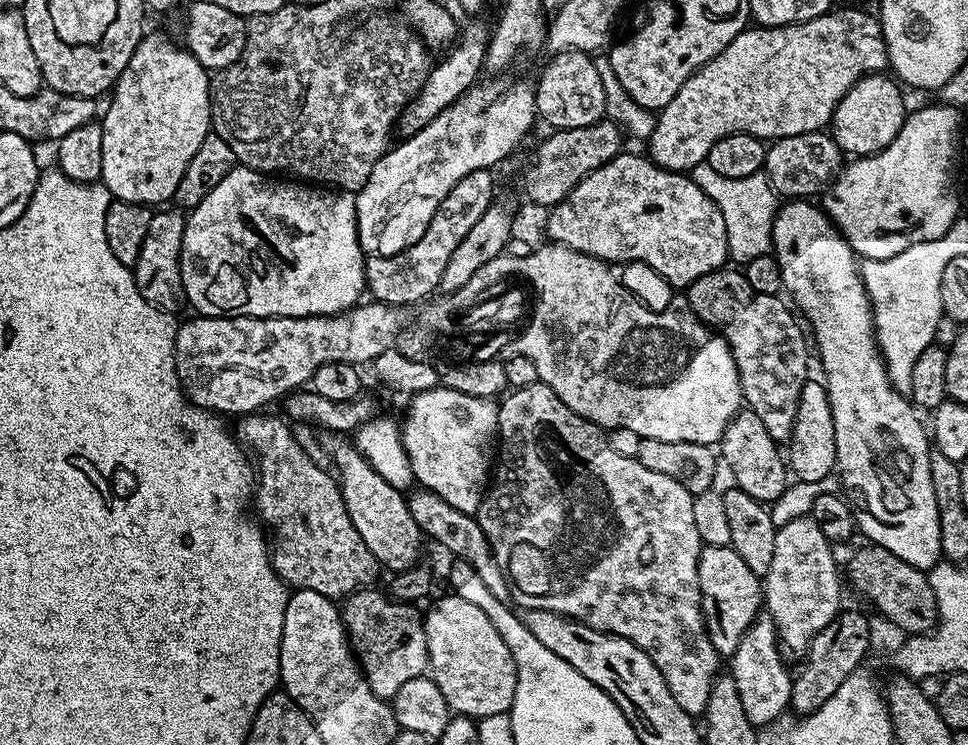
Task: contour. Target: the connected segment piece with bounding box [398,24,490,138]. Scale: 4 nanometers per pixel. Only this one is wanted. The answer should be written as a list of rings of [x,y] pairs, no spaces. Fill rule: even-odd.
[[[468,24],[465,28],[463,25],[454,47],[451,49],[453,52],[441,64],[439,61],[433,67],[422,90],[402,110],[398,121],[398,132],[401,137],[413,136],[418,134],[418,130],[422,130],[422,126],[430,126],[430,122],[434,122],[434,118],[438,118],[438,114],[442,114],[442,110],[449,108],[463,92],[467,92],[473,84],[481,79],[480,67],[483,69],[486,64],[489,39],[489,25]]]

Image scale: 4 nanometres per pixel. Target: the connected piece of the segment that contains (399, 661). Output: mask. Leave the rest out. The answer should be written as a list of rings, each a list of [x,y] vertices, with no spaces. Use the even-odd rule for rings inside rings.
[[[369,586],[351,592],[343,601],[344,631],[370,690],[383,700],[391,701],[410,678],[418,678],[429,671],[426,630],[421,609],[415,603],[392,599]],[[384,595],[384,596],[383,596]]]

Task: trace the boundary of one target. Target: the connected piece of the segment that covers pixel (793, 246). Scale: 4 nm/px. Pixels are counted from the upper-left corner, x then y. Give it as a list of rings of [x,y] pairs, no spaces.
[[[792,198],[787,201],[788,204],[779,209],[776,213],[776,220],[774,223],[772,223],[772,246],[771,251],[774,253],[776,261],[778,262],[778,266],[780,267],[780,273],[782,274],[782,282],[784,283],[783,291],[785,293],[789,292],[790,295],[792,295],[791,303],[795,305],[795,307],[798,309],[800,307],[799,315],[803,317],[803,319],[806,321],[808,319],[807,327],[810,329],[812,327],[812,332],[814,335],[816,335],[816,344],[814,340],[814,348],[816,351],[816,348],[818,351],[820,351],[820,364],[822,367],[824,367],[824,376],[822,376],[823,383],[827,387],[828,392],[828,398],[829,398],[829,404],[832,407],[833,412],[833,422],[834,422],[834,438],[837,440],[837,448],[836,448],[836,468],[838,469],[838,480],[839,483],[842,485],[842,492],[843,495],[846,497],[849,504],[852,505],[855,514],[856,514],[856,522],[858,525],[858,532],[859,535],[862,537],[865,536],[863,539],[865,541],[871,542],[873,544],[877,544],[878,546],[882,546],[886,550],[890,550],[890,554],[898,554],[898,558],[902,558],[902,562],[910,562],[910,566],[914,566],[915,568],[923,568],[925,570],[931,570],[933,566],[936,564],[941,563],[942,560],[942,530],[940,529],[940,519],[938,518],[938,502],[934,498],[934,482],[930,482],[930,436],[929,433],[926,431],[926,424],[924,421],[924,424],[922,421],[919,420],[916,415],[918,415],[917,409],[914,407],[911,399],[905,393],[903,392],[897,392],[896,387],[892,385],[890,382],[890,378],[888,377],[888,371],[886,370],[886,366],[884,365],[884,357],[880,355],[880,346],[876,343],[876,323],[872,321],[872,303],[868,300],[868,291],[864,289],[864,283],[862,282],[862,278],[860,277],[860,270],[858,267],[858,257],[855,252],[852,251],[852,248],[850,245],[848,245],[848,241],[844,239],[843,236],[840,235],[839,232],[836,231],[836,225],[832,223],[831,220],[828,218],[828,213],[824,211],[823,207],[817,206],[816,208],[814,205],[812,205],[812,202],[809,202],[807,199],[804,198]]]

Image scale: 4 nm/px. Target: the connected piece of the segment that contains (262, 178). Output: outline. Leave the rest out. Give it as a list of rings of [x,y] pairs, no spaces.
[[[237,166],[198,202],[196,208],[187,213],[182,234],[182,286],[184,298],[189,305],[196,307],[201,316],[339,316],[349,308],[361,303],[366,292],[364,262],[366,254],[360,249],[356,229],[356,198],[351,192],[333,190],[328,186],[313,186],[308,182],[293,182],[288,178],[269,178],[263,172]]]

